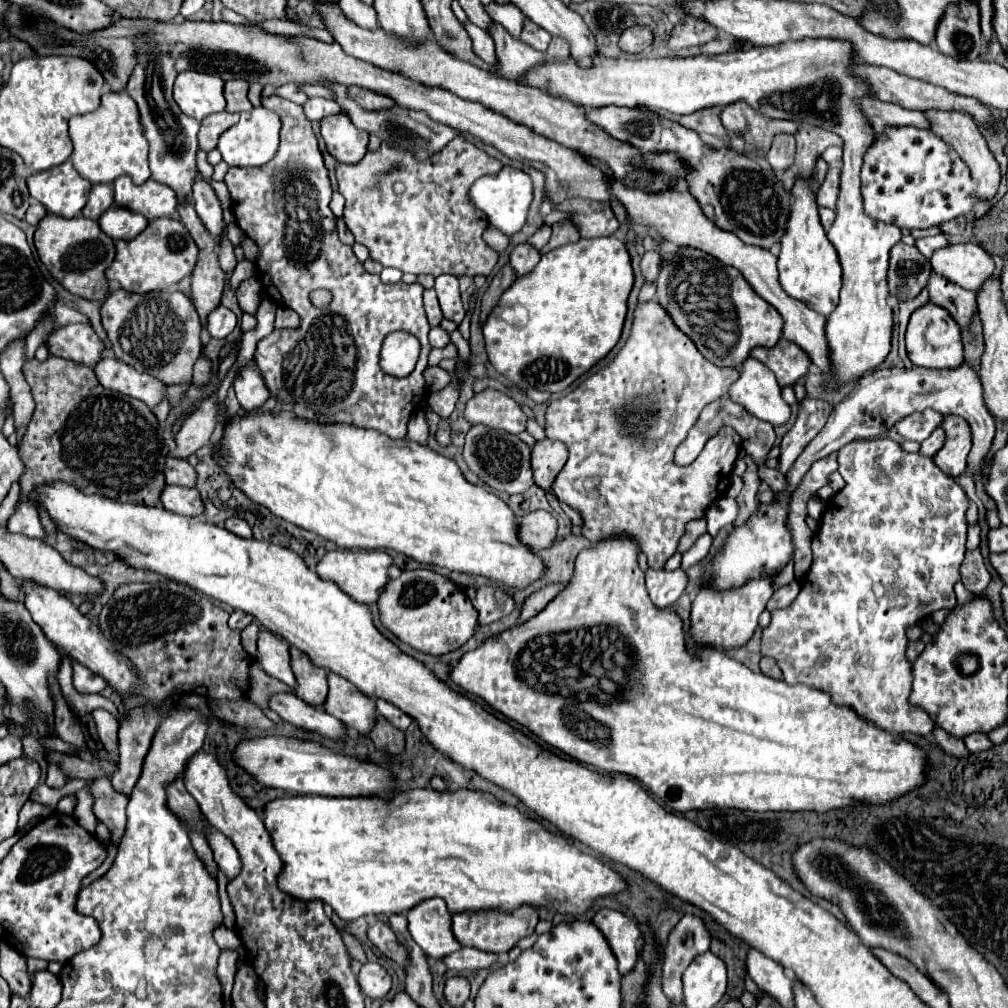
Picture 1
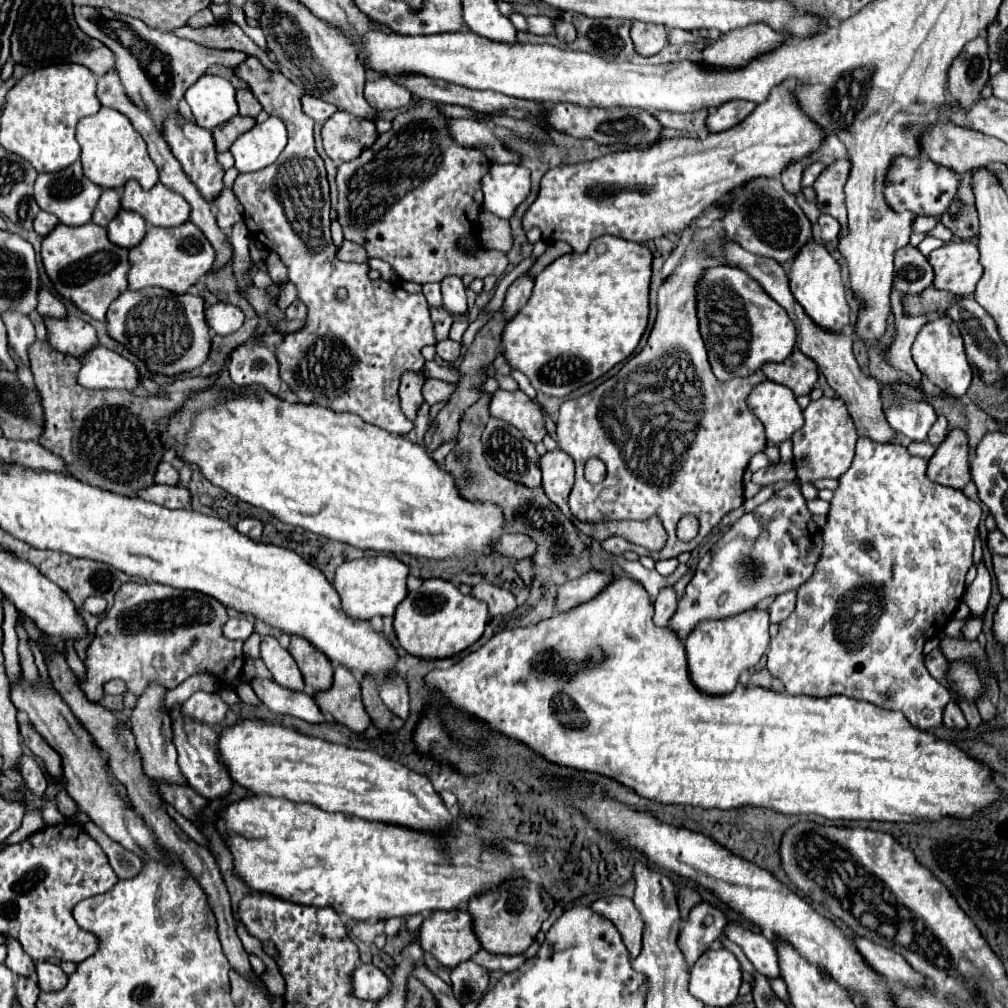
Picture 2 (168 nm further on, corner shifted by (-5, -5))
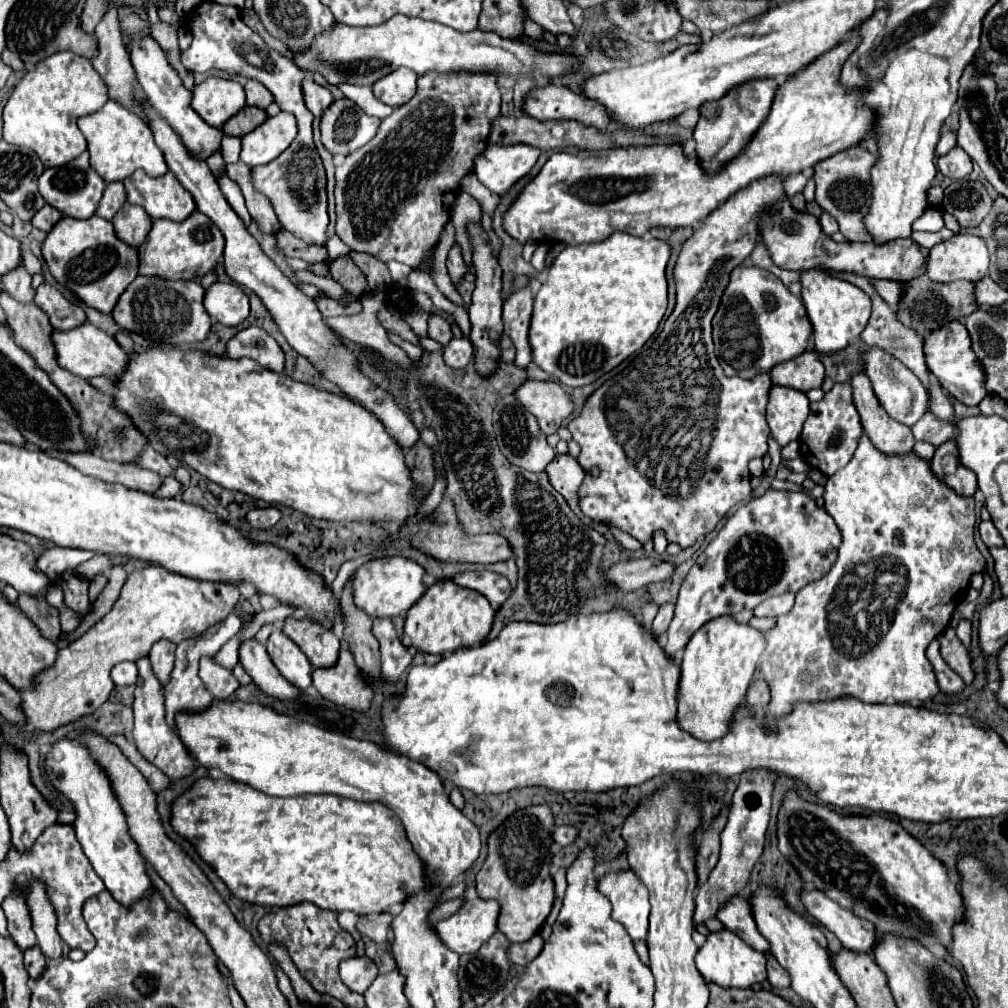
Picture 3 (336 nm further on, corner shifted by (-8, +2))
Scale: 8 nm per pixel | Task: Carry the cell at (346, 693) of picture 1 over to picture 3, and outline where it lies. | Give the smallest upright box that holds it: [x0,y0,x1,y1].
[312,650,374,712]

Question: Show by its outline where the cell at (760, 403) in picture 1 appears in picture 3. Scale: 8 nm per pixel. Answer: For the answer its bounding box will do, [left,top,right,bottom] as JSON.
[766,386,810,446]

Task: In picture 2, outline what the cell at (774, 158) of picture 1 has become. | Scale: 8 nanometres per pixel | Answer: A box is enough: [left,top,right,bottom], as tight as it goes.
[781,163,803,195]

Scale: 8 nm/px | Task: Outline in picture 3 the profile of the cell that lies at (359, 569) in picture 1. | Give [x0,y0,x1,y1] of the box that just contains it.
[350,556,426,618]

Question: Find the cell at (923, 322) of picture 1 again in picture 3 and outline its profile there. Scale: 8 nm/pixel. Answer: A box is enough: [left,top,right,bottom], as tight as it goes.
[924,322,986,406]

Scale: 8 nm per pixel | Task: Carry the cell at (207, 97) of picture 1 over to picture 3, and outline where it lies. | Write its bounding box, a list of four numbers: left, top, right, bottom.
[192,78,246,126]

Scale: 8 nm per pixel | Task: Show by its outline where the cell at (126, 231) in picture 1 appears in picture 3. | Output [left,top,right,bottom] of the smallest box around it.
[112,202,152,246]

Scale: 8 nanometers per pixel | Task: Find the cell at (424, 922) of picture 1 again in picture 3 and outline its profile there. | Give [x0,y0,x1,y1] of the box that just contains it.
[436,900,498,954]

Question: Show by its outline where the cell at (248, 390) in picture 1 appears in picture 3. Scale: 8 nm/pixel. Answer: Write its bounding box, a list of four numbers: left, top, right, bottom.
[226,326,284,372]

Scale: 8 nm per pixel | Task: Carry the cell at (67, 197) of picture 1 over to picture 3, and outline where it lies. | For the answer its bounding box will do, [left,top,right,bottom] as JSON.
[38,152,106,218]

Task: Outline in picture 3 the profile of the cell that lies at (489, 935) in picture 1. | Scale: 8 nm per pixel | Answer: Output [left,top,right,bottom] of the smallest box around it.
[476,804,554,942]

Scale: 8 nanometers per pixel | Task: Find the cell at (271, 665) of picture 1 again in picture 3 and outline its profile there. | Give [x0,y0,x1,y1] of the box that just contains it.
[268,632,312,690]

